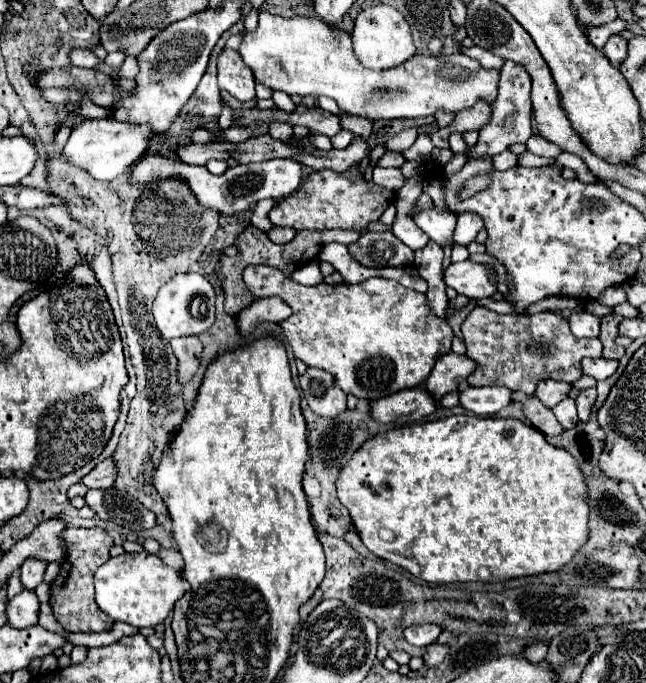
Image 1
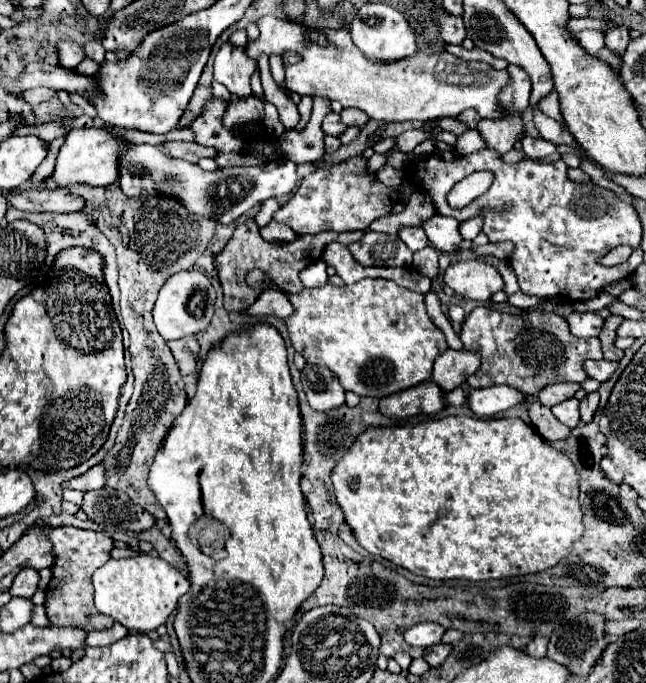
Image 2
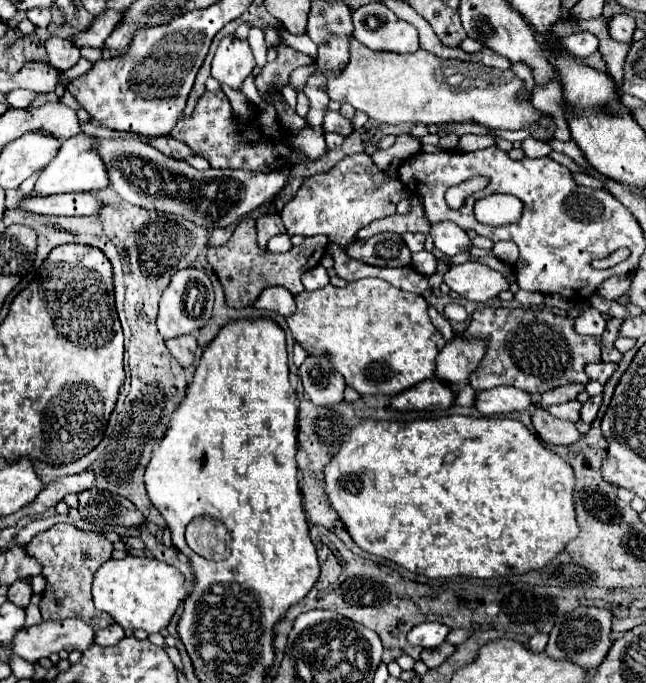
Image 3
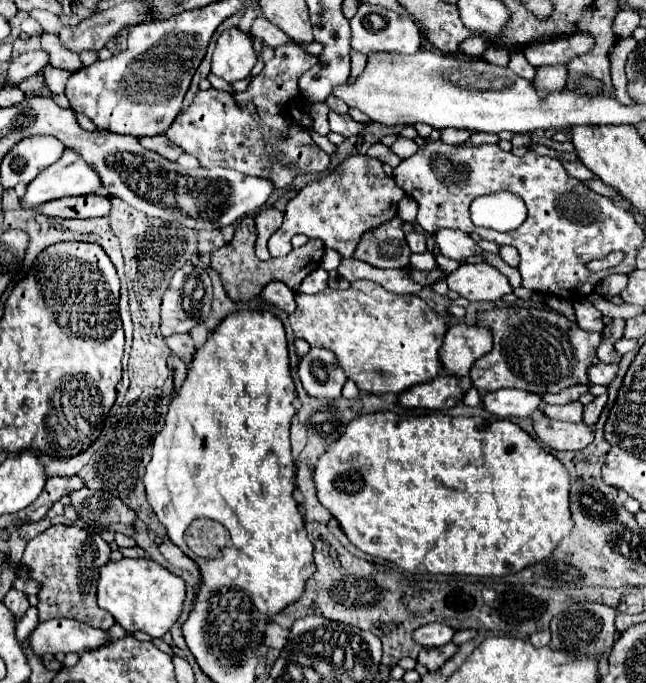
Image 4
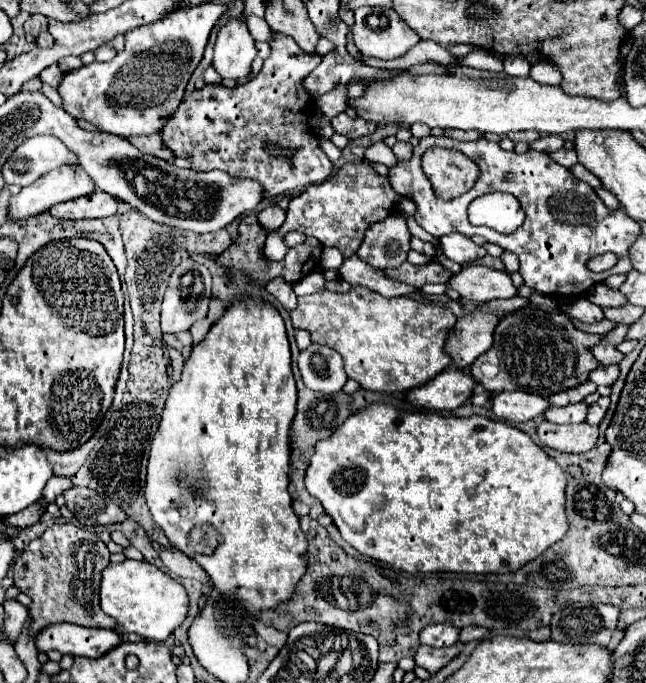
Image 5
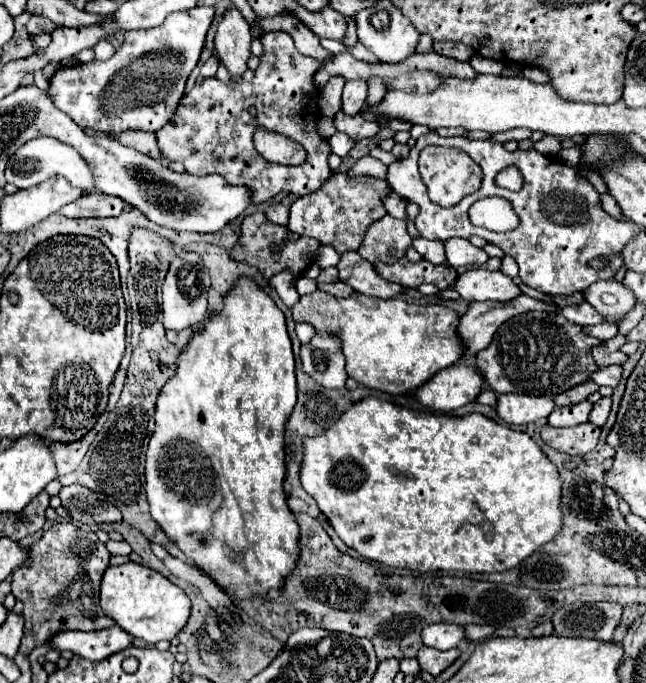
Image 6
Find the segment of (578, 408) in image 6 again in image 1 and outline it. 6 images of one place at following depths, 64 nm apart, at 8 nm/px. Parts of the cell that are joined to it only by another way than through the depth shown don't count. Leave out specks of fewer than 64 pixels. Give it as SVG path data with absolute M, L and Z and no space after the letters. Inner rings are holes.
M564 398L560 404L556 404L552 408L554 416L558 418L558 422L568 430L574 428L578 424L578 414L576 414L576 402L572 398Z

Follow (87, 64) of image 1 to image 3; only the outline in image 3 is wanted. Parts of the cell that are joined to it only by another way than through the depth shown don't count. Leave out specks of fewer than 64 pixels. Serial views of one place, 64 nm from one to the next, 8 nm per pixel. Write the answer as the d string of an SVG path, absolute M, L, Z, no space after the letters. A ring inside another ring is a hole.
M50 36L44 42L46 54L48 54L48 64L58 68L58 70L68 70L80 60L80 50L70 44L70 40L60 38L60 36Z

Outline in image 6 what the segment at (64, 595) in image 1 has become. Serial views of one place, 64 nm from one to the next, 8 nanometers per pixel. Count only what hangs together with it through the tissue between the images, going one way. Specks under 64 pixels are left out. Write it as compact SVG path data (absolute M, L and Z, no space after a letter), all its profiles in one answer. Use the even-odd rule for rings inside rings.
M54 524L30 546L32 562L12 576L12 594L24 604L24 638L20 654L30 654L36 646L46 646L54 634L64 630L102 630L114 626L98 604L102 576L110 564L110 552L94 532L84 532L74 524Z

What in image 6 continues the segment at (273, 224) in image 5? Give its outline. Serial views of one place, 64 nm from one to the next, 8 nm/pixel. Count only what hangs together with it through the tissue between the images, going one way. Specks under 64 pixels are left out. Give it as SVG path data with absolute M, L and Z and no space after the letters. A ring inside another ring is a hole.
M270 204L264 214L266 214L268 220L286 226L286 224L288 224L288 212L290 212L290 210L288 210L284 204Z

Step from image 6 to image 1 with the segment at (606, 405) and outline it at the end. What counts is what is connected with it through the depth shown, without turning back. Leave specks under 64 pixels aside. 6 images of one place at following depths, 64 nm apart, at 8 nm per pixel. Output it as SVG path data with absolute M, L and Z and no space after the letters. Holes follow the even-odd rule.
M588 388L588 390L582 390L580 396L576 398L576 406L578 406L578 418L582 422L586 422L590 418L590 410L596 402L596 388Z

